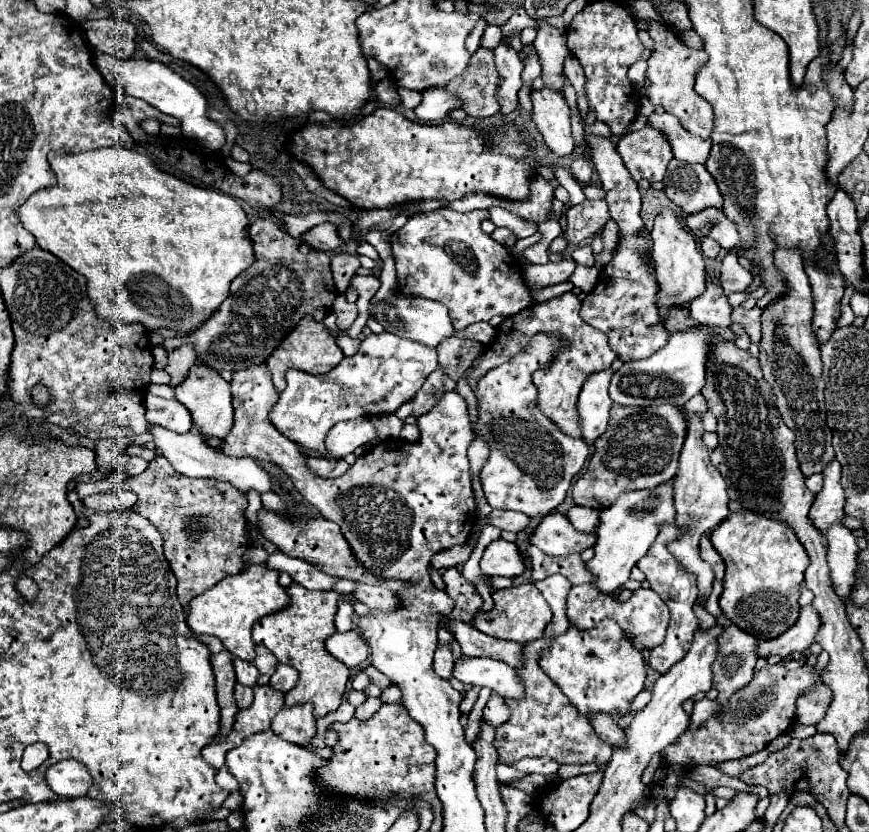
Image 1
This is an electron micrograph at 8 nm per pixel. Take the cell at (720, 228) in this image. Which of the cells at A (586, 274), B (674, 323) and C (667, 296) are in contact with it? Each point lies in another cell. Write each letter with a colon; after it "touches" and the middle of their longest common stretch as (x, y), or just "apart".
A: apart
B: apart
C: touches (688, 231)

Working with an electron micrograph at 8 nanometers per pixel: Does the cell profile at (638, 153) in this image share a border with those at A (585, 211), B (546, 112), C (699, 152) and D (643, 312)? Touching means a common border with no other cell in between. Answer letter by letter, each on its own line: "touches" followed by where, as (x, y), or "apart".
A: apart
B: apart
C: touches (663, 135)
D: touches (624, 164)

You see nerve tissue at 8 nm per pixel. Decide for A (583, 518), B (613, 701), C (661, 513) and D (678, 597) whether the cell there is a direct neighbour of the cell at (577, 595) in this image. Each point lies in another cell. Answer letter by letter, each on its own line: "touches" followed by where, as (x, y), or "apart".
A: apart
B: touches (618, 626)
C: touches (603, 591)
D: touches (669, 617)

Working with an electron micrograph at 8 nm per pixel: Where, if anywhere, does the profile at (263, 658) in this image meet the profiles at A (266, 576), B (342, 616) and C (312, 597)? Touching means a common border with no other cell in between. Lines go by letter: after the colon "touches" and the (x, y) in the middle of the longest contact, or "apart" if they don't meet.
A: touches (254, 652)
B: apart
C: touches (270, 651)

